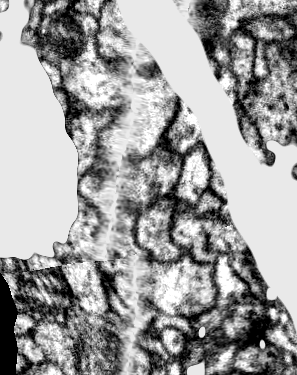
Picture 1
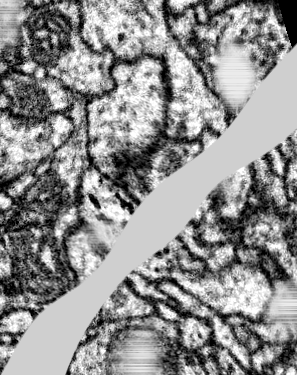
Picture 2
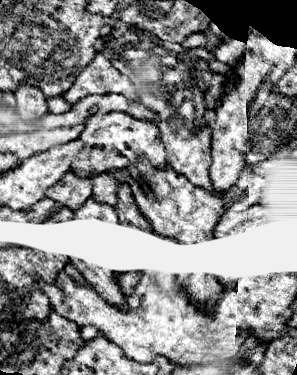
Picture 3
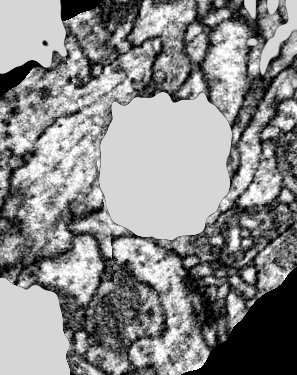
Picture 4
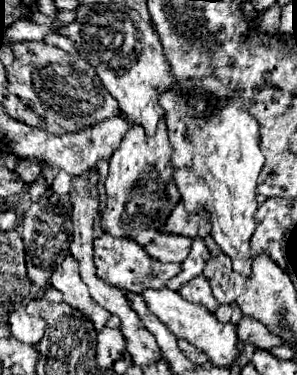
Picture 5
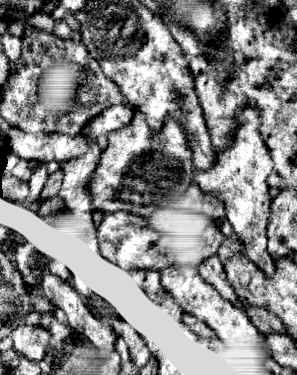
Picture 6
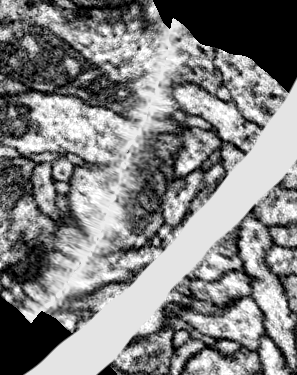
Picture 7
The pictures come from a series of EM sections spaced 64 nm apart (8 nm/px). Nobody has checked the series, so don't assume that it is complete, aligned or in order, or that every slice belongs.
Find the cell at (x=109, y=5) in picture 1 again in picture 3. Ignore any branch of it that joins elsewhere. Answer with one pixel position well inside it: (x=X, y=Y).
(x=254, y=291)

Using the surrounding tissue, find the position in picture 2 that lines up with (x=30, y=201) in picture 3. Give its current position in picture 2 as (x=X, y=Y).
(x=254, y=287)

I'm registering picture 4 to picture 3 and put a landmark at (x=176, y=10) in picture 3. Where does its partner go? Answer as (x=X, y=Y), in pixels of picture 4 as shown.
(x=277, y=275)

